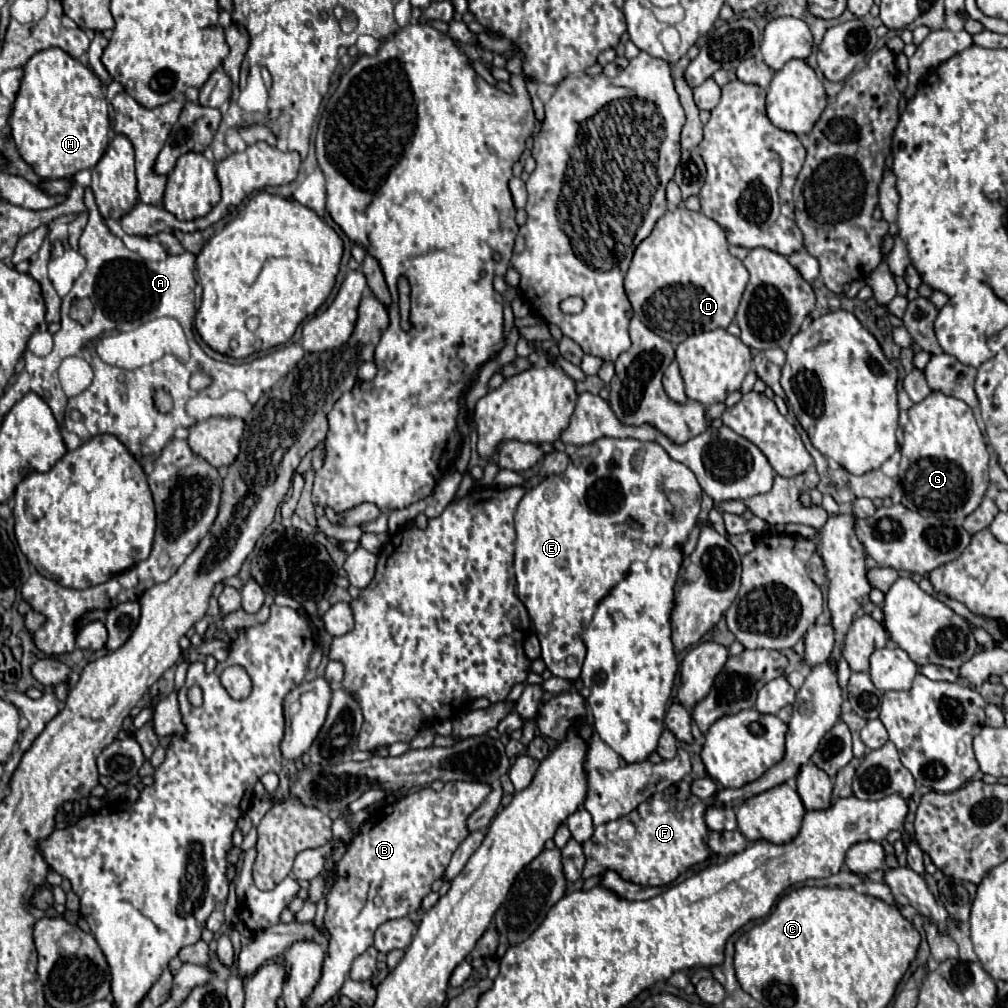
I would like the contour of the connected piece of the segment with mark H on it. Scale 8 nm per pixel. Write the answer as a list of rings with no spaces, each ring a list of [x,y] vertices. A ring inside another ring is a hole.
[[[59,48],[37,52],[23,68],[25,76],[9,118],[21,158],[41,180],[59,180],[75,176],[79,170],[91,170],[109,146],[107,90],[91,68]]]

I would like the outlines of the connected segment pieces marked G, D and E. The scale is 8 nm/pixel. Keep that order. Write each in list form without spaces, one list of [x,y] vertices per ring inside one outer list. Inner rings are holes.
[[[931,392],[923,402],[909,408],[909,422],[903,428],[905,438],[901,446],[901,472],[899,482],[903,486],[903,506],[923,516],[935,516],[943,520],[967,518],[979,508],[989,488],[989,450],[985,446],[979,424],[973,410],[953,396]]]
[[[677,206],[673,212],[665,212],[653,232],[637,246],[625,276],[625,292],[635,316],[677,346],[691,334],[727,328],[747,282],[749,272],[739,258],[729,254],[723,228],[701,212]],[[677,286],[687,290],[669,290]]]
[[[599,438],[587,446],[575,446],[569,450],[569,466],[563,474],[551,474],[547,476],[543,482],[539,482],[535,488],[531,488],[525,498],[521,500],[517,514],[515,514],[515,530],[517,530],[517,538],[515,538],[515,578],[517,578],[517,596],[519,600],[525,604],[539,642],[541,642],[541,658],[547,664],[547,668],[551,670],[551,674],[565,678],[565,680],[577,680],[581,674],[581,666],[583,666],[583,658],[585,658],[585,646],[583,646],[583,632],[587,628],[587,624],[591,622],[591,616],[595,614],[599,602],[615,588],[617,582],[621,582],[623,578],[627,578],[629,574],[629,566],[631,562],[639,560],[643,562],[643,558],[651,556],[651,550],[655,548],[671,548],[671,546],[683,546],[687,542],[687,536],[691,532],[691,528],[697,524],[697,516],[701,510],[701,486],[697,484],[695,474],[681,462],[675,462],[665,450],[663,446],[659,446],[657,442],[641,442],[641,440],[633,440],[633,438]]]

